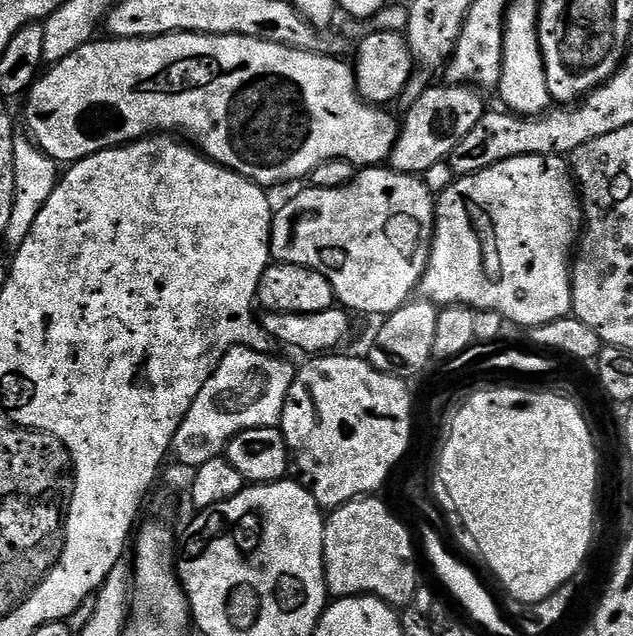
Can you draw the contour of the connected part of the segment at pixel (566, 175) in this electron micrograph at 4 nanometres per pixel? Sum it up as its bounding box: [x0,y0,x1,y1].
[421,156,583,330]

